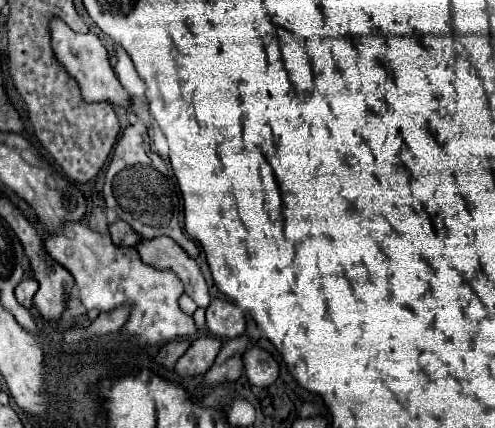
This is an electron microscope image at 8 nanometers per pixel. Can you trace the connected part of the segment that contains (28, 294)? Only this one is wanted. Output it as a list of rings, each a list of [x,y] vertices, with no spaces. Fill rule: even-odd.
[[[33,278],[23,280],[23,282],[15,288],[15,298],[17,298],[17,302],[19,302],[21,306],[25,306],[25,308],[31,308],[31,300],[33,300],[37,288],[39,288],[39,284],[37,284]]]

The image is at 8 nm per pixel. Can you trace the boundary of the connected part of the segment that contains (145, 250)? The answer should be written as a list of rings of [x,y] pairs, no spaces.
[[[159,236],[153,240],[139,242],[135,248],[141,260],[145,260],[147,264],[153,264],[155,268],[171,268],[173,272],[177,272],[177,276],[181,276],[185,284],[185,292],[197,302],[197,306],[209,306],[207,284],[195,258],[191,258],[175,240]]]

